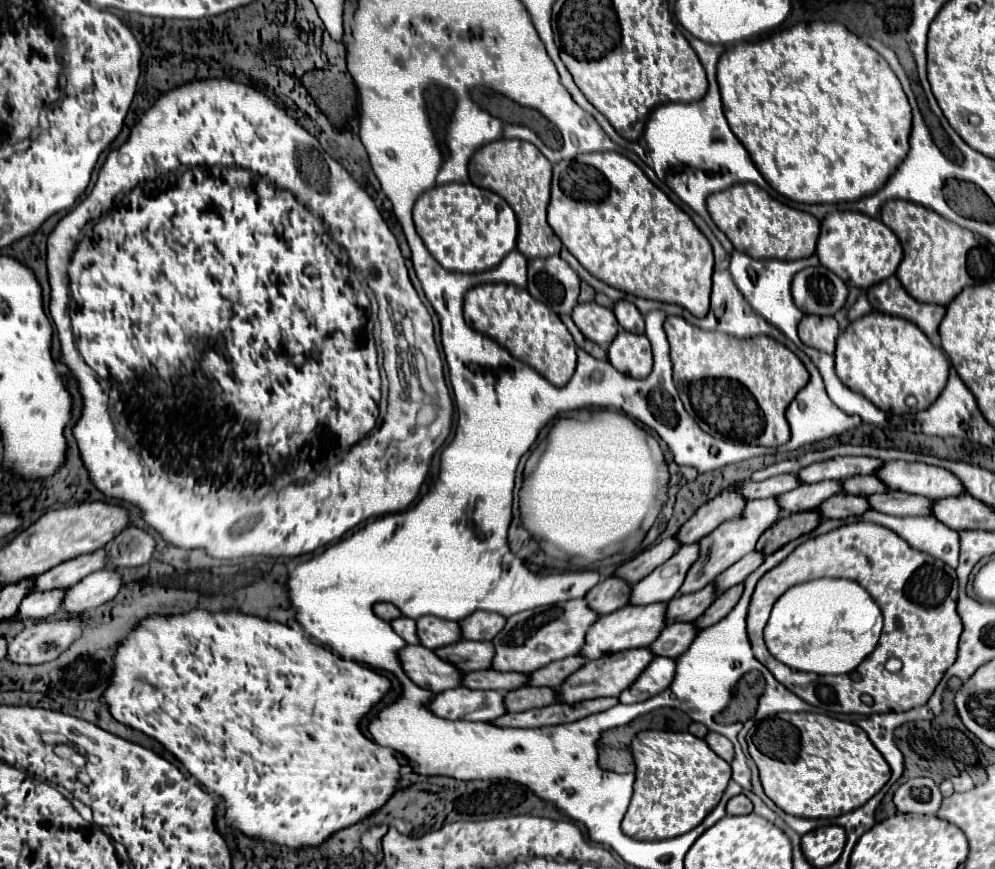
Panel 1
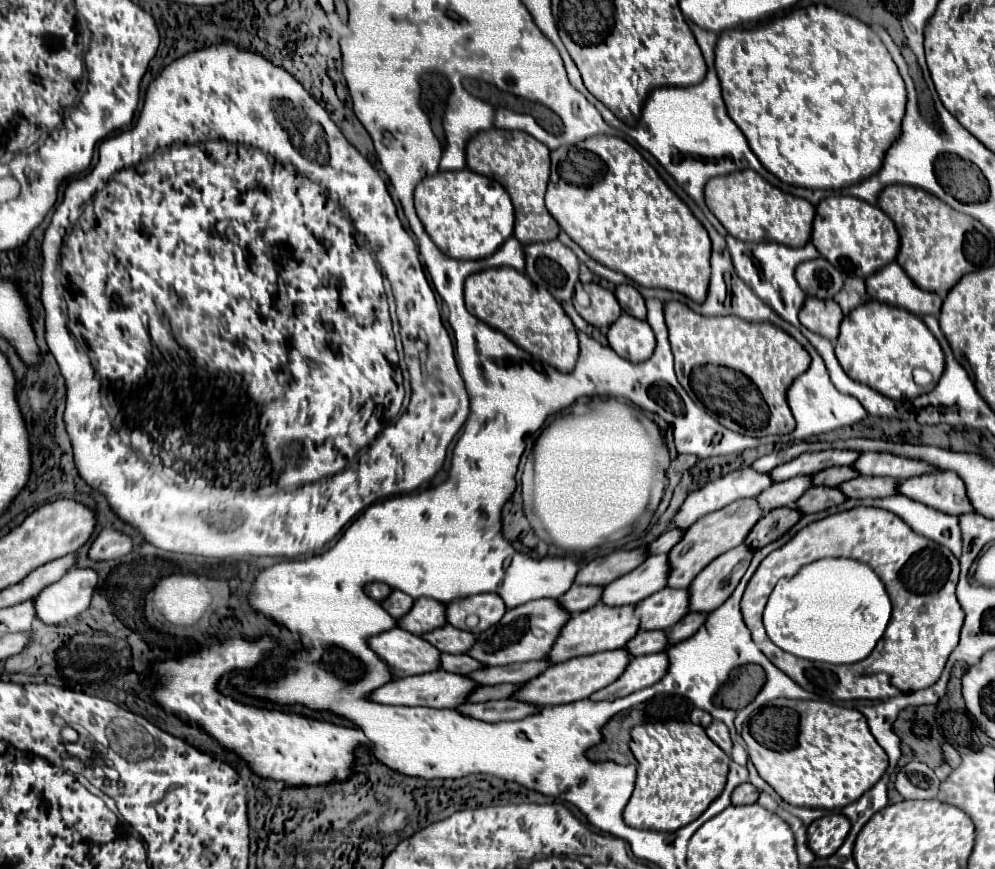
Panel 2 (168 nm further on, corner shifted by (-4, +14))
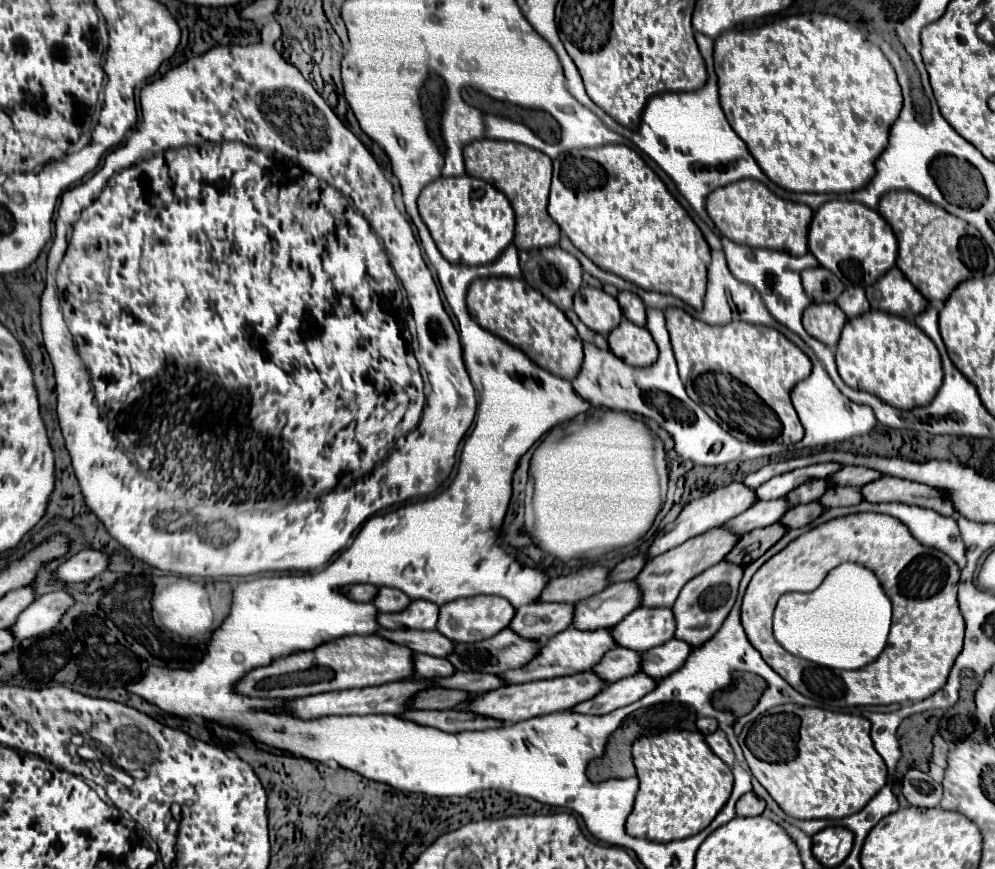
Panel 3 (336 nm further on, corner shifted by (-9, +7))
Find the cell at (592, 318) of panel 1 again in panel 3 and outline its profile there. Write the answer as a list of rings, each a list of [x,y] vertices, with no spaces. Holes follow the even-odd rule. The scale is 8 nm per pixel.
[[[580,288],[574,296],[574,312],[594,332],[608,334],[622,320],[616,298],[602,288]]]

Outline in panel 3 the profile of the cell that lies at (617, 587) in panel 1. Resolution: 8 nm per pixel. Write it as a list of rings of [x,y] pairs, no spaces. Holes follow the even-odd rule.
[[[536,602],[526,608],[518,608],[510,628],[526,638],[548,640],[558,632],[566,630],[574,622],[574,604],[554,604],[554,602]]]

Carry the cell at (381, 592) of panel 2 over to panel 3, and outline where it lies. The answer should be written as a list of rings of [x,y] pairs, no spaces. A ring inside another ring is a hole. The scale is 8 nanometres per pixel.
[[[354,584],[348,588],[342,588],[342,592],[356,602],[372,602],[376,598],[374,594],[378,592],[378,588],[372,584]]]

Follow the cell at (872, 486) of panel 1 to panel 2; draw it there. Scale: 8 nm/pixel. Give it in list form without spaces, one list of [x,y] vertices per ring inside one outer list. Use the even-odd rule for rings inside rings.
[[[829,467],[829,469],[823,469],[821,473],[815,473],[811,479],[813,479],[813,485],[815,487],[837,487],[841,485],[843,481],[849,481],[857,477],[857,471],[853,467]]]

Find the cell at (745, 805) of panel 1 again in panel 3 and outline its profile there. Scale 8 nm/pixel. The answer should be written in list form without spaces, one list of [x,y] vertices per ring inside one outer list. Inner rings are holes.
[[[748,792],[744,794],[738,802],[736,802],[736,814],[738,816],[758,816],[762,814],[766,808],[764,800],[758,798],[754,792]]]

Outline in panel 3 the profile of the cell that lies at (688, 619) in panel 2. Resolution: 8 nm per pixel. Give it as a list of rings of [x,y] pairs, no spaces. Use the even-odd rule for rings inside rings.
[[[672,638],[666,644],[644,652],[642,670],[646,674],[654,676],[656,680],[662,680],[664,676],[668,676],[670,672],[678,670],[686,662],[690,650],[692,650],[692,646],[688,642]]]

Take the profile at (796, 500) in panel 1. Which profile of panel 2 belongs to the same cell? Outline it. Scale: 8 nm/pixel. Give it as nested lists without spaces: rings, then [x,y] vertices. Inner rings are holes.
[[[793,477],[781,483],[773,483],[769,489],[759,493],[757,503],[761,505],[763,513],[769,513],[777,507],[793,507],[795,501],[811,487],[809,477]]]

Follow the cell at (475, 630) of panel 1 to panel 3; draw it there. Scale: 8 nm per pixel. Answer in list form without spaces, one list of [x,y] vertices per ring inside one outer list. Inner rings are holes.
[[[472,596],[472,598],[454,600],[440,608],[438,632],[442,632],[446,638],[450,638],[454,642],[486,640],[486,638],[492,638],[494,634],[498,634],[502,628],[506,628],[506,624],[510,624],[510,620],[514,618],[514,612],[516,610],[512,608],[512,604],[500,596]],[[450,622],[454,622],[456,626],[452,626]]]

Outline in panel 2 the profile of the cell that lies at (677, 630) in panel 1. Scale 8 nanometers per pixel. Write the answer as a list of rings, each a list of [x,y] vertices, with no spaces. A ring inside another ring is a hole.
[[[639,631],[637,637],[633,637],[627,645],[625,651],[631,657],[641,657],[649,653],[659,653],[667,649],[667,637],[665,631]]]

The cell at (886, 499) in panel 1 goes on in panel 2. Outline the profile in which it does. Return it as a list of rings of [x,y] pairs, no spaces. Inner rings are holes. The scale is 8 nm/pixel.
[[[855,477],[839,485],[845,497],[863,499],[863,497],[889,497],[897,493],[897,479],[893,477]]]

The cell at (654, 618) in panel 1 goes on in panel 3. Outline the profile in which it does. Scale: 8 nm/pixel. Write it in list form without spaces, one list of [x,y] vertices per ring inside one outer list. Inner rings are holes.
[[[566,628],[566,632],[560,632],[558,636],[552,636],[540,654],[526,666],[518,670],[510,670],[500,674],[506,682],[518,684],[518,682],[532,682],[532,680],[544,680],[544,678],[558,678],[582,670],[592,670],[594,664],[602,660],[602,656],[616,646],[616,640],[612,638],[612,628],[598,628],[598,630],[578,630],[578,628]]]

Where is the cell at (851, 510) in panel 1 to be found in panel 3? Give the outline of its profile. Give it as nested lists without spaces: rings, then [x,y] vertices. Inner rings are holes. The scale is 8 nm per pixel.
[[[812,502],[812,504],[800,504],[800,506],[792,506],[788,508],[788,512],[782,516],[782,524],[786,528],[800,528],[810,524],[812,520],[816,520],[820,514],[824,512],[824,506],[820,502]]]

